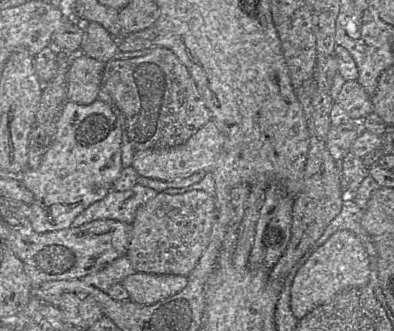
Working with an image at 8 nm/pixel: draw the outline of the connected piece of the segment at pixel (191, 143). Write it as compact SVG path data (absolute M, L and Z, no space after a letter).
M210 120L185 143L172 148L156 148L135 151L132 167L140 176L164 182L181 180L200 171L210 171L222 150L224 137L216 124Z

